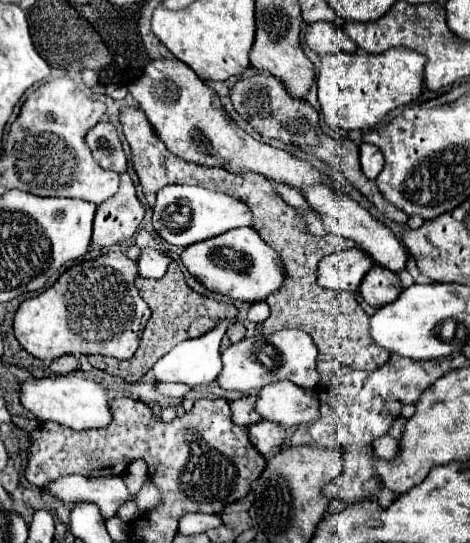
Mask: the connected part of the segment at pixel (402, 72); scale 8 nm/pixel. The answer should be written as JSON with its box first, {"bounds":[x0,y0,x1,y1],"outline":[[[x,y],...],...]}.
{"bounds":[317,47,427,129],"outline":[[[393,47],[385,53],[371,55],[365,51],[357,53],[335,53],[321,57],[321,69],[317,73],[317,87],[319,87],[319,103],[325,115],[325,121],[331,129],[369,129],[377,125],[389,111],[409,105],[415,101],[423,91],[423,67],[427,57],[405,47]]]}

